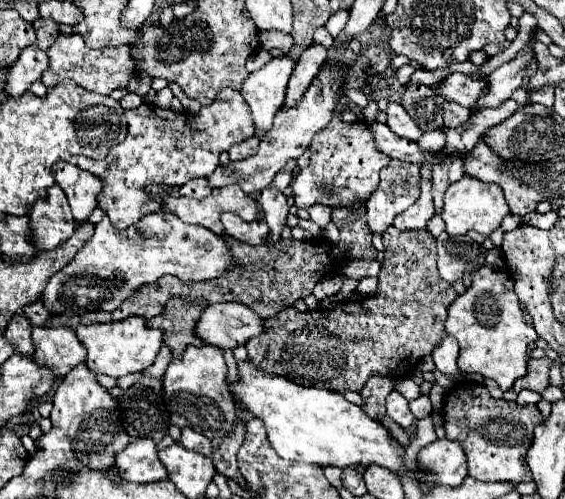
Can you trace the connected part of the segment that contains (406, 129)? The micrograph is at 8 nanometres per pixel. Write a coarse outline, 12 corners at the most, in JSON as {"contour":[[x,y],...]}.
{"contour":[[390,101],[386,125],[398,137],[420,139],[422,131],[402,109]]}

